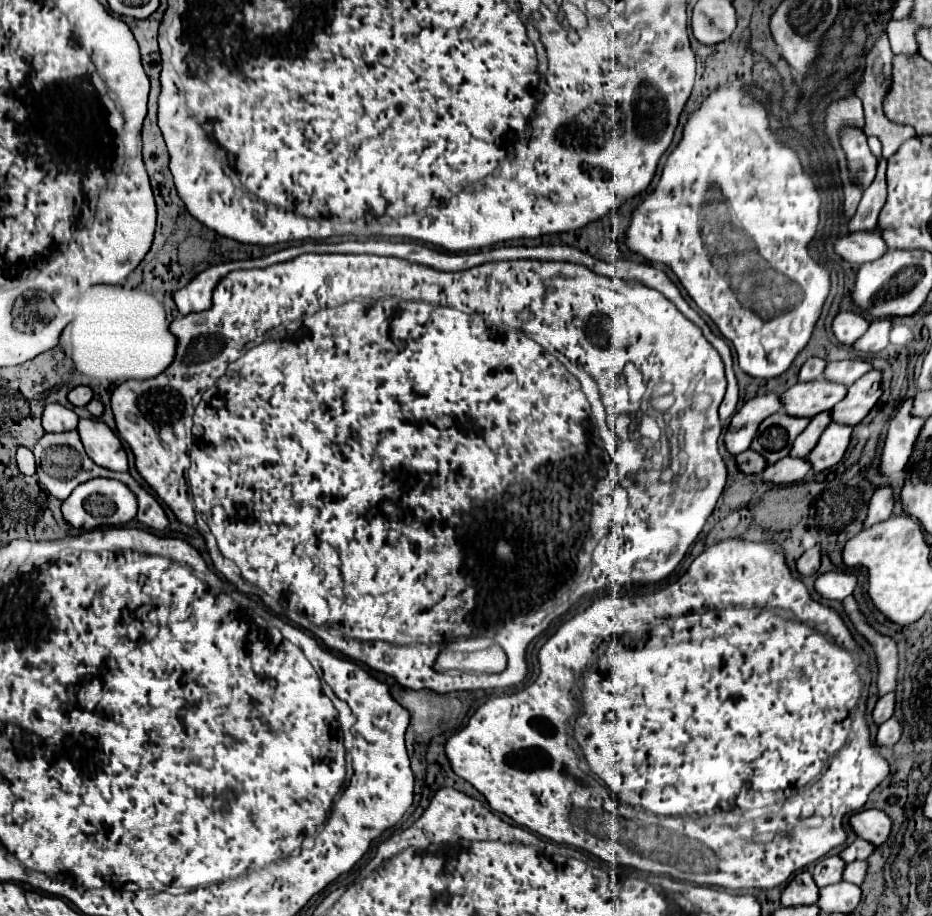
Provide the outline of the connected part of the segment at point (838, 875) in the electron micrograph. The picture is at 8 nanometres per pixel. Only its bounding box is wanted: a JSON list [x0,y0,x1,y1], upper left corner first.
[812,856,844,888]

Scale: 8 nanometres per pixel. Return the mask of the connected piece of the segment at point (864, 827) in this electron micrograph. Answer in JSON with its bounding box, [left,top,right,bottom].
[848,808,890,846]

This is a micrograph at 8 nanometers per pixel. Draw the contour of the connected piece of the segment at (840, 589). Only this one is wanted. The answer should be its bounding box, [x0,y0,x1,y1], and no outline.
[814,572,856,600]

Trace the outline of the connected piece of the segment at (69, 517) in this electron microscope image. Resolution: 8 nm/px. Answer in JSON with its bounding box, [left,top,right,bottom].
[62,478,136,530]

